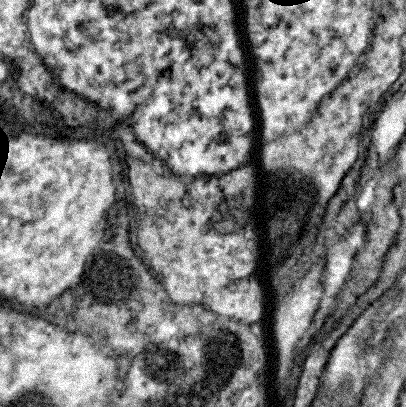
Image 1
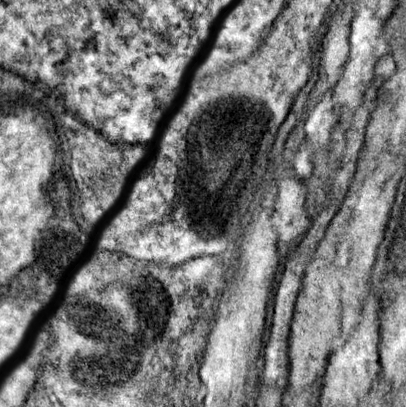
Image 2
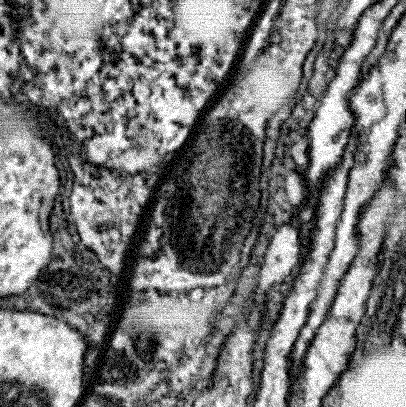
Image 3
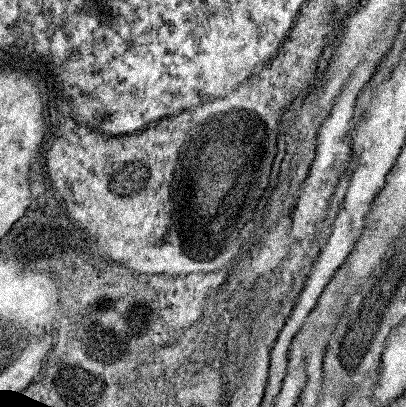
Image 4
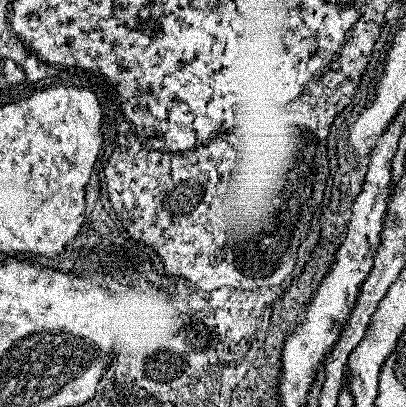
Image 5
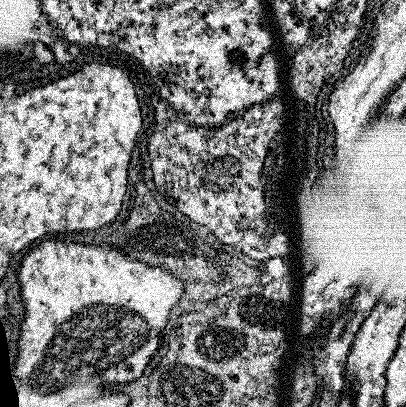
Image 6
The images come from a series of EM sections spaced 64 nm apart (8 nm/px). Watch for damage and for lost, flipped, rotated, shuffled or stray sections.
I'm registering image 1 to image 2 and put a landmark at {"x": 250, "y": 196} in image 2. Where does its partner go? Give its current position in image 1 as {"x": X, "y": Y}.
{"x": 294, "y": 267}

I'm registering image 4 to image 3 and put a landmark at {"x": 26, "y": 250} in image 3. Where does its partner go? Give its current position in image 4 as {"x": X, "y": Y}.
{"x": 1, "y": 202}

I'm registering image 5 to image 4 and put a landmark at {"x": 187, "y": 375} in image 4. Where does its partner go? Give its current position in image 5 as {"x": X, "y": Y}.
{"x": 242, "y": 391}

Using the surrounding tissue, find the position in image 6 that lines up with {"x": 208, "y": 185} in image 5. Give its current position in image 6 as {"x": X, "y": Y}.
{"x": 240, "y": 158}

